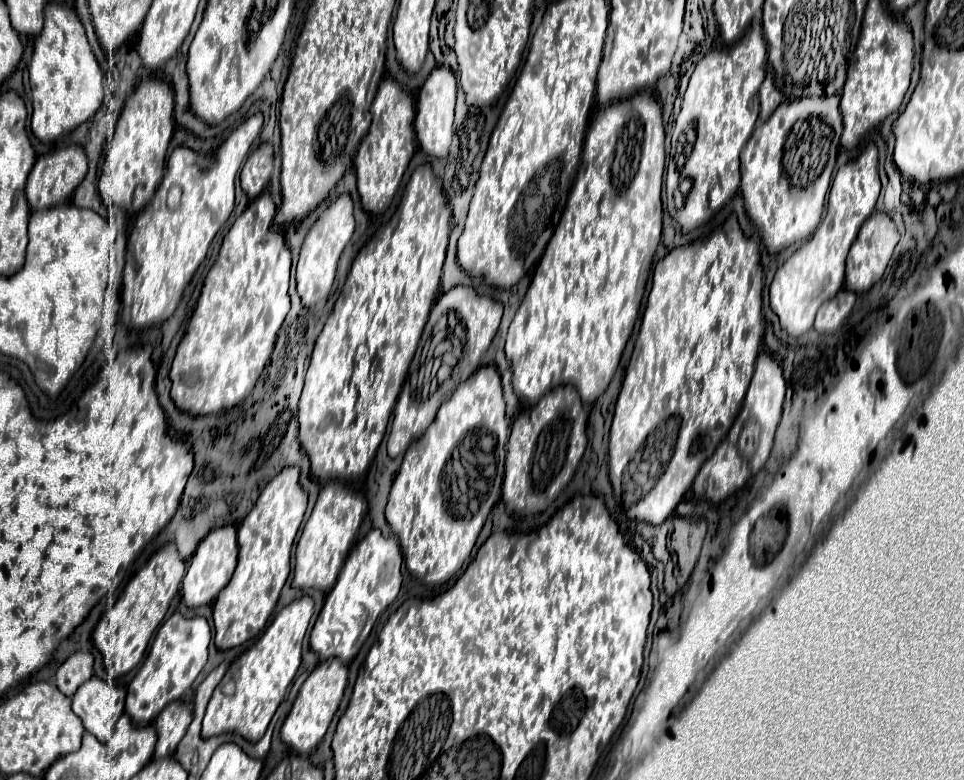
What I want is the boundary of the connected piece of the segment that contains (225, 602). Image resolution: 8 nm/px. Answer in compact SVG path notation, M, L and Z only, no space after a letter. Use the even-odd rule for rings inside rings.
M299 467L283 469L261 491L251 513L245 517L243 525L239 527L239 565L235 569L235 575L229 581L229 585L217 595L217 601L213 603L213 621L215 621L215 639L213 641L215 641L217 649L225 651L225 649L243 645L249 639L257 637L263 631L263 627L267 625L267 621L277 605L279 593L291 571L291 547L293 547L295 535L299 531L299 525L303 521L305 509L307 509L307 493L299 485Z

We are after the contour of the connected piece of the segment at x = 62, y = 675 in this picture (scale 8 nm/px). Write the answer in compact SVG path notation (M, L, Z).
M77 651L57 669L55 685L63 695L73 697L75 691L87 679L91 679L91 675L93 675L93 655L85 651Z

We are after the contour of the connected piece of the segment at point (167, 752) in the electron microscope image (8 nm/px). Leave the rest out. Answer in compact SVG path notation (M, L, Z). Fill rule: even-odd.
M169 703L161 715L155 719L155 729L157 729L157 747L155 747L155 757L171 757L183 739L187 731L187 723L191 723L191 705L189 703Z

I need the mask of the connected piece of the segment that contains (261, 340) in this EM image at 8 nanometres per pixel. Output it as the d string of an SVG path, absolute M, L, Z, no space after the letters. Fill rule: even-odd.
M263 191L233 223L215 265L205 277L201 297L171 369L171 379L175 379L175 369L181 373L183 389L179 389L179 383L173 383L171 399L183 413L201 417L233 409L251 395L269 363L277 331L291 307L287 293L291 251L283 231L275 231L273 217L273 197L269 191ZM191 373L197 375L197 381L189 383Z

